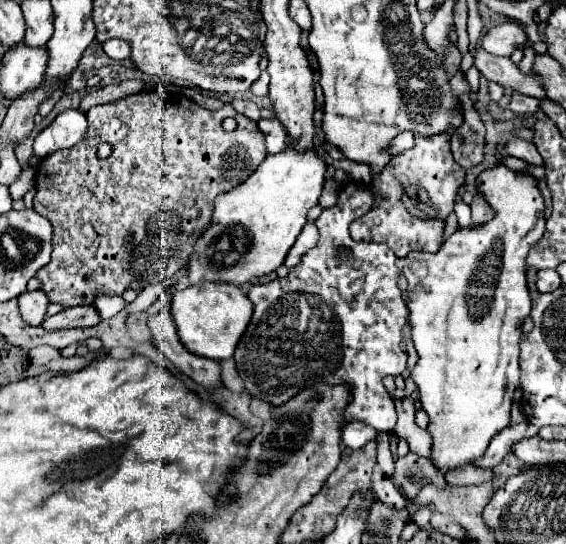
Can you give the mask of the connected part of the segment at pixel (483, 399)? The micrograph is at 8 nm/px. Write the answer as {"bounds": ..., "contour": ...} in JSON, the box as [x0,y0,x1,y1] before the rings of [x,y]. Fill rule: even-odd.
{"bounds":[402,165,544,475],"contour":[[[494,165],[490,169],[484,169],[476,181],[476,193],[486,199],[486,203],[492,207],[494,211],[494,217],[478,227],[460,227],[452,237],[448,237],[444,241],[444,245],[440,247],[438,253],[410,253],[406,255],[404,259],[404,269],[402,269],[402,275],[406,277],[406,283],[408,283],[408,291],[406,291],[406,305],[408,305],[408,311],[410,311],[410,317],[408,317],[408,323],[412,327],[412,341],[414,341],[414,347],[418,351],[418,363],[416,367],[412,369],[410,377],[412,381],[418,385],[418,391],[420,391],[420,403],[422,403],[422,409],[428,413],[430,417],[430,423],[428,423],[428,433],[432,435],[432,461],[434,465],[438,467],[438,471],[442,475],[446,475],[448,471],[456,469],[456,467],[462,467],[462,465],[468,465],[468,463],[474,463],[476,459],[480,459],[492,437],[496,433],[500,433],[504,427],[508,427],[510,423],[510,407],[512,407],[512,399],[514,399],[514,389],[520,385],[520,365],[518,365],[518,353],[520,353],[520,337],[522,337],[522,321],[530,315],[530,307],[532,307],[532,301],[530,301],[530,291],[528,291],[528,283],[526,283],[526,257],[528,257],[528,251],[532,247],[532,243],[538,243],[544,235],[544,197],[538,189],[538,179],[532,177],[530,173],[518,173],[518,171],[512,171],[508,169],[506,165]],[[442,335],[452,335],[452,339],[458,339],[456,341],[442,341]]]}

